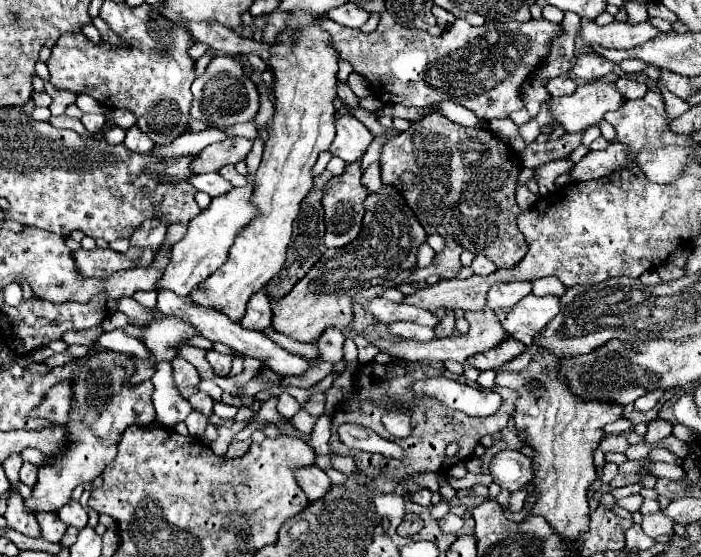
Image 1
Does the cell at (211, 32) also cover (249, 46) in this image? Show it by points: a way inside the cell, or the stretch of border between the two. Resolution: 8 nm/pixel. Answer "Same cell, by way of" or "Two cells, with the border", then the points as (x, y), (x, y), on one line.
Same cell, by way of (225, 45)

